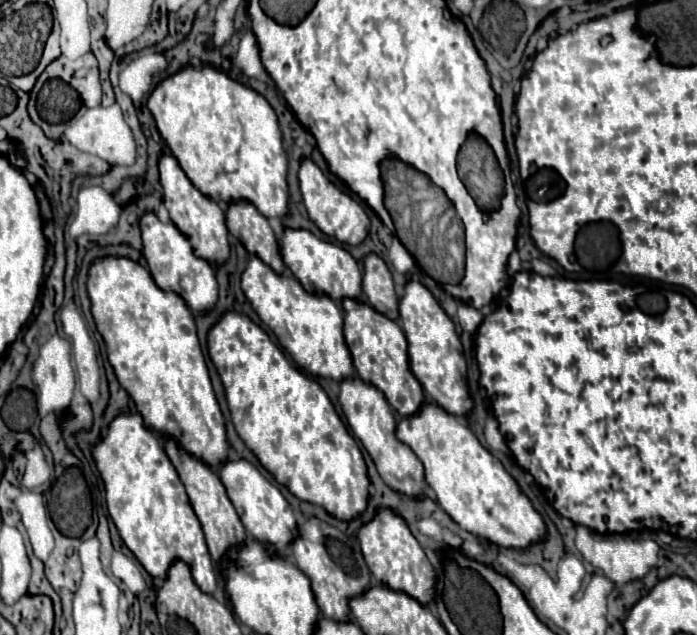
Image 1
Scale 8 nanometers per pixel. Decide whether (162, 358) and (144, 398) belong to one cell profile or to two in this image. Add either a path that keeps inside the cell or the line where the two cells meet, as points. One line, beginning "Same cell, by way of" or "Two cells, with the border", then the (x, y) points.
Same cell, by way of (152, 378)

